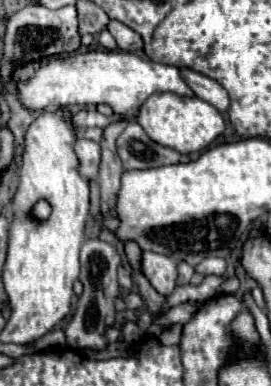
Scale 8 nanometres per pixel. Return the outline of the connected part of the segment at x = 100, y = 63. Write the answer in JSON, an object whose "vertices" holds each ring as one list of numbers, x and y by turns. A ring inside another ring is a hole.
{"vertices":[[86,51,86,53,72,53,66,57,50,57,46,63,36,69,36,73,26,79,18,81,18,99,24,109,38,111,38,109,60,109,60,107,72,107,72,105,86,105,86,103,108,103,114,113,128,113,138,109,150,95,154,93,176,93,182,97,192,97,192,89,186,85,186,81,180,77,180,69,172,65,162,65,154,61,144,61,134,53,126,51]]}

